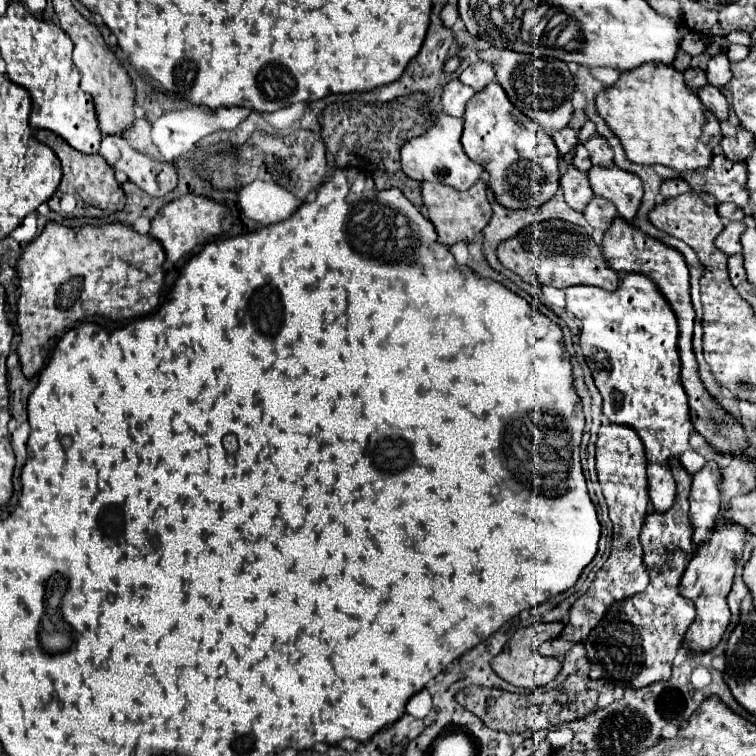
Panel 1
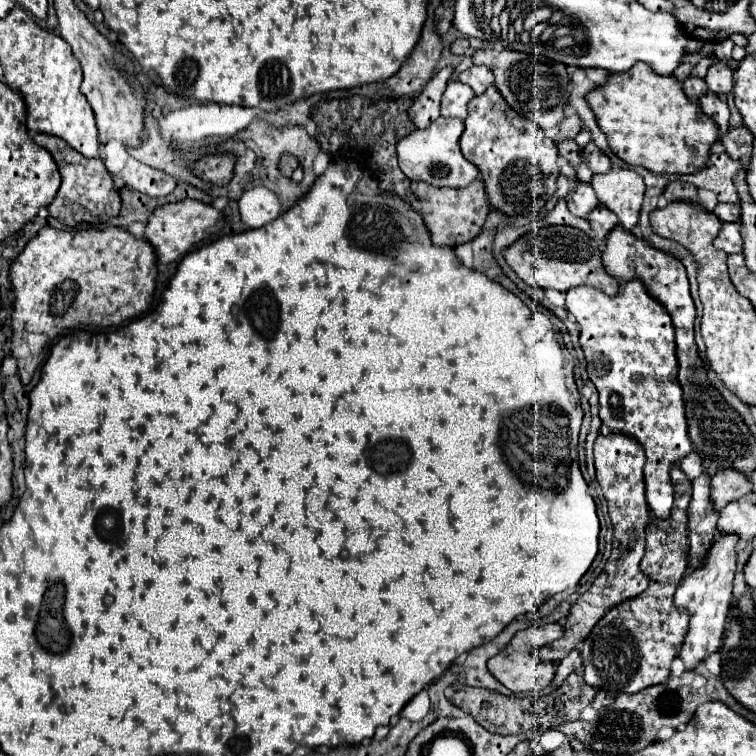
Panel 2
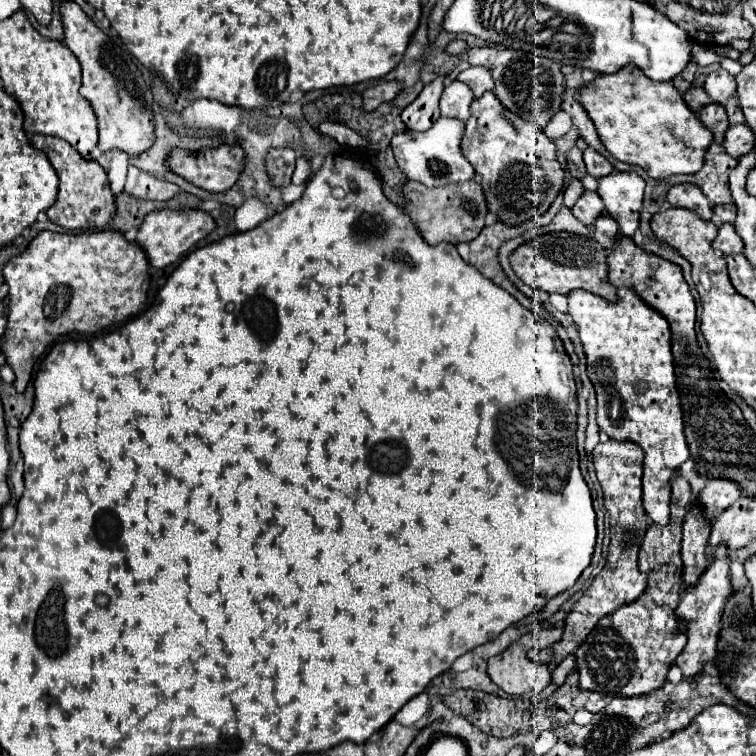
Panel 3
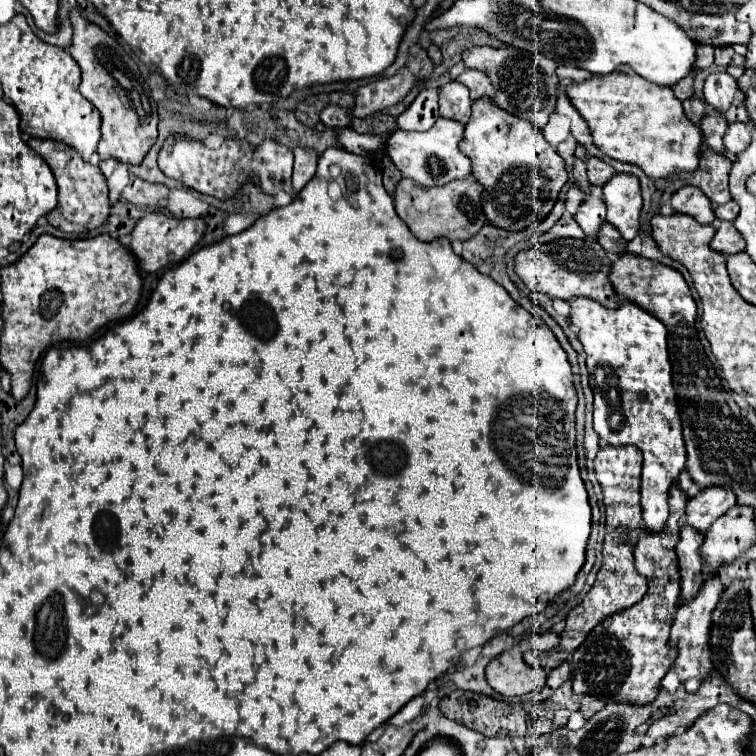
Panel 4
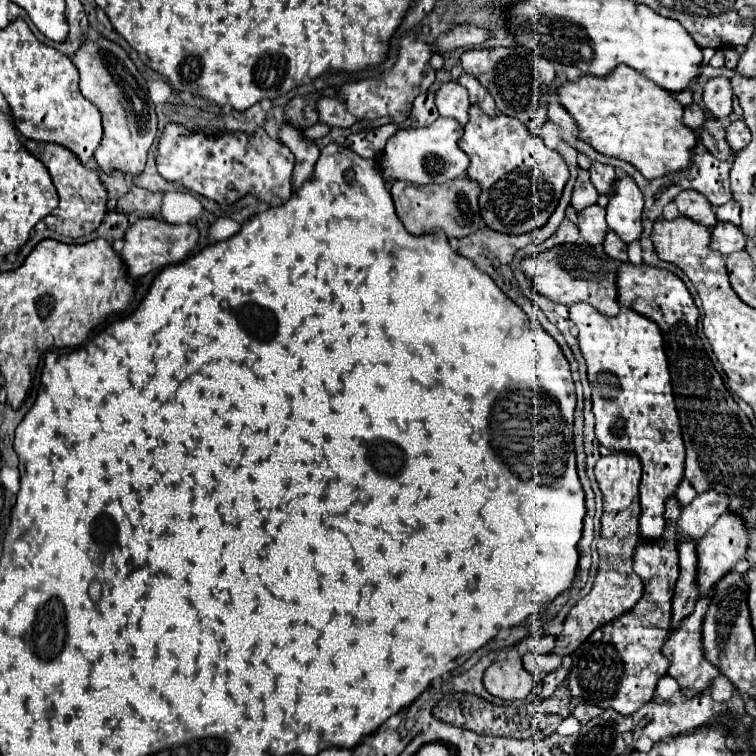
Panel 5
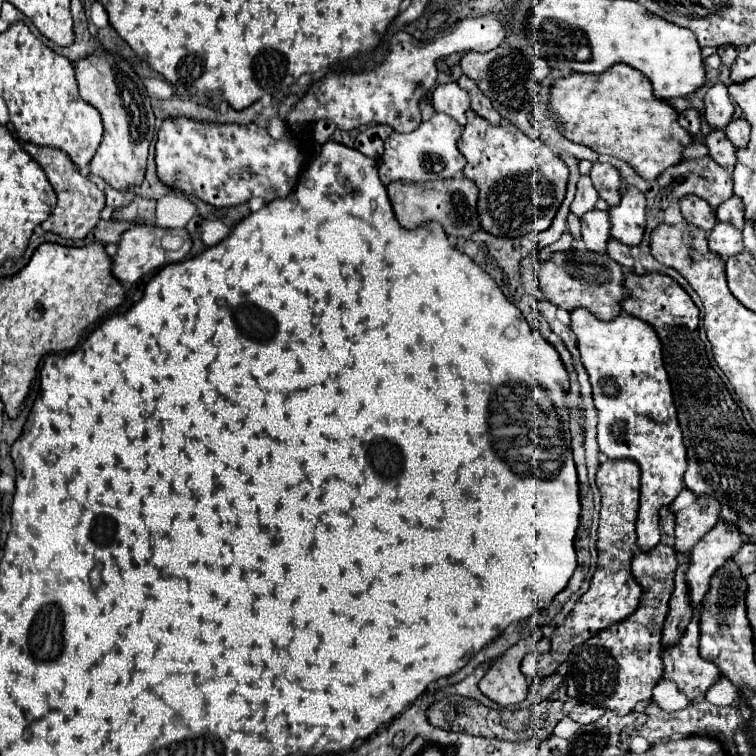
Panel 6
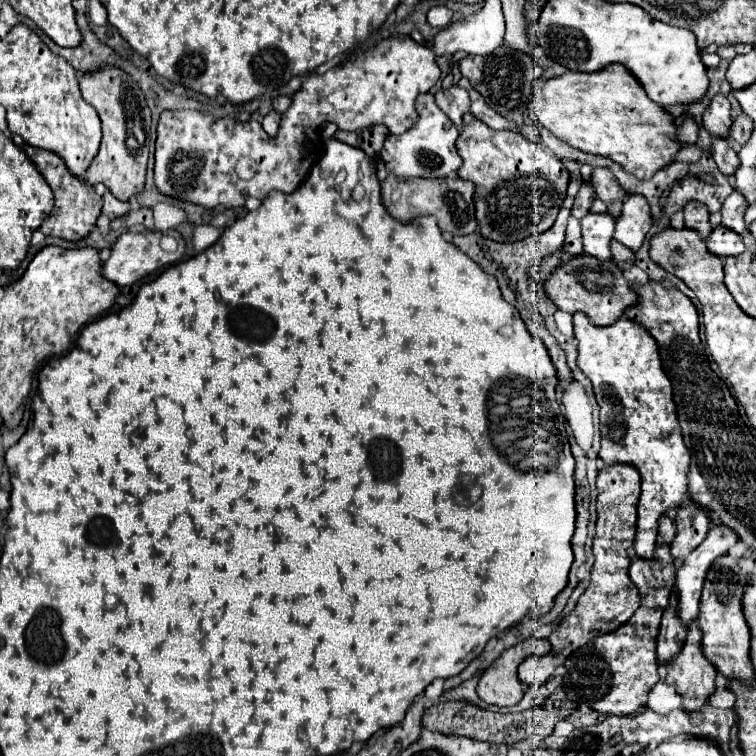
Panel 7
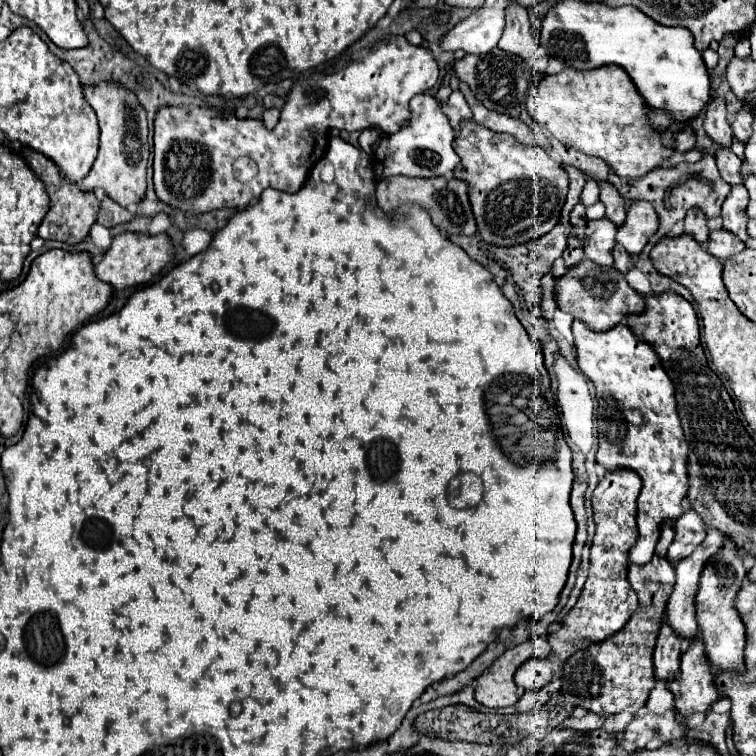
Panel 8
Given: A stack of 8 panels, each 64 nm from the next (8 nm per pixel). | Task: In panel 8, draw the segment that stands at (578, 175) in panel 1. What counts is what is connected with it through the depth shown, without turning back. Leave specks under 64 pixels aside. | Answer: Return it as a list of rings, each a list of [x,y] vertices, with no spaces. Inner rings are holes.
[[[608,218],[588,220],[584,230],[584,252],[600,266],[612,266],[612,248],[616,244],[616,224]]]

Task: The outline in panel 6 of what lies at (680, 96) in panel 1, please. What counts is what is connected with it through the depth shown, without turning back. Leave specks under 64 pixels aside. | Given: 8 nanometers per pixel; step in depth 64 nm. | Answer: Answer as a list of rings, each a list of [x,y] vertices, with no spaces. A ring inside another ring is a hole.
[[[616,64],[612,70],[602,74],[572,74],[568,78],[560,78],[552,82],[550,90],[550,112],[562,122],[564,134],[578,144],[592,148],[598,154],[610,154],[628,162],[644,180],[656,180],[666,168],[680,164],[682,152],[688,144],[692,144],[692,134],[686,132],[678,124],[676,108],[666,100],[656,100],[652,84],[628,64]]]

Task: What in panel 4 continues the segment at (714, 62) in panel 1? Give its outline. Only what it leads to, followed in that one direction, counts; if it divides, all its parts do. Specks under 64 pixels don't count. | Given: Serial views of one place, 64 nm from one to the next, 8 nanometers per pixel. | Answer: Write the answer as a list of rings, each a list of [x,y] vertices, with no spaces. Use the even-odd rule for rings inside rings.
[[[712,72],[704,84],[704,100],[718,112],[726,112],[738,90],[736,80],[726,72]]]

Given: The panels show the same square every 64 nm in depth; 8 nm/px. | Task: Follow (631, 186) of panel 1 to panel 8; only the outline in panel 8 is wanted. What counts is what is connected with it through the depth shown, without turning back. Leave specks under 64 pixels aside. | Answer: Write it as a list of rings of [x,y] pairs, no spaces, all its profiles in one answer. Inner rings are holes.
[[[644,200],[632,202],[626,210],[624,224],[618,226],[616,242],[620,242],[630,254],[640,254],[648,238],[656,232],[656,228],[658,228],[658,216],[652,204]]]

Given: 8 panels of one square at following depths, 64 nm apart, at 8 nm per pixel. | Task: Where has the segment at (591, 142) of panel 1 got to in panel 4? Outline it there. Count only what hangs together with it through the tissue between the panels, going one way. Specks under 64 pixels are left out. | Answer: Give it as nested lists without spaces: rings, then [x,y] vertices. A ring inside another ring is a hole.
[[[586,156],[586,164],[588,164],[588,180],[590,180],[592,184],[602,186],[602,184],[606,184],[606,182],[612,178],[612,174],[614,174],[614,168],[612,168],[610,164],[602,162],[602,160],[596,158],[596,156]]]

